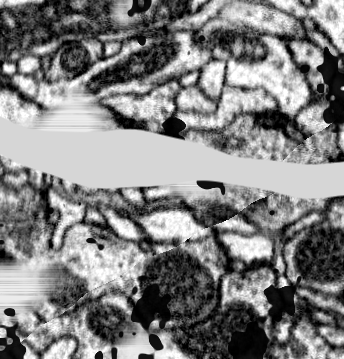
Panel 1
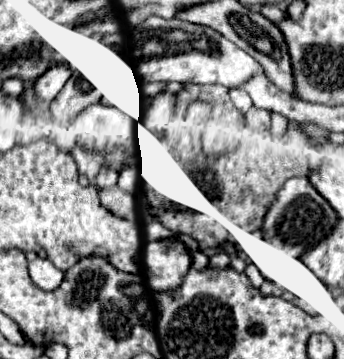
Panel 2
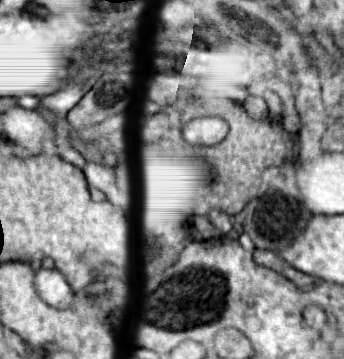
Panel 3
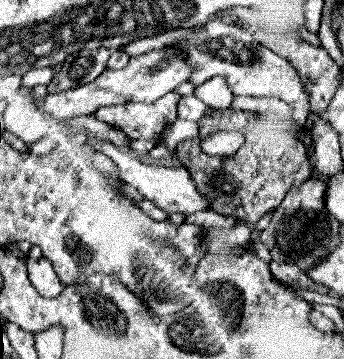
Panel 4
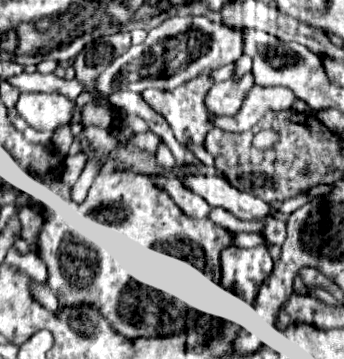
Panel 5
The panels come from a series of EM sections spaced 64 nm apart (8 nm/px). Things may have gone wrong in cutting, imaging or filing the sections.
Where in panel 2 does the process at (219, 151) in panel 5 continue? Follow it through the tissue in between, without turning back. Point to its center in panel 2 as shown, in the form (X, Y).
(222, 200)

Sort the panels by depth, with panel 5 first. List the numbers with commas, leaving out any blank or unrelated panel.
5, 1, 4, 3, 2

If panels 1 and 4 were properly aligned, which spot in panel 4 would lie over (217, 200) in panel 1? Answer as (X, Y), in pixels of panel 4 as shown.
(227, 172)

